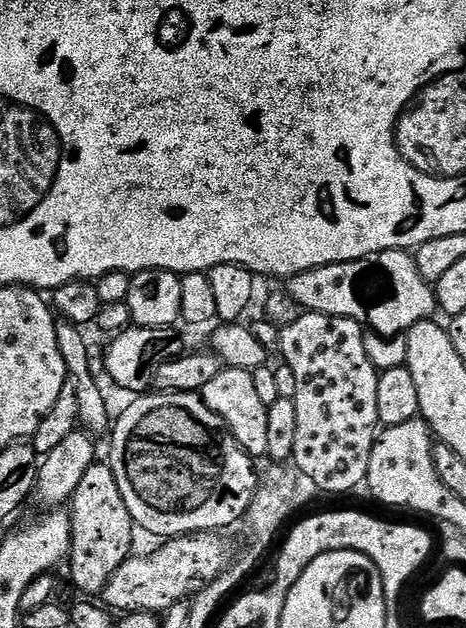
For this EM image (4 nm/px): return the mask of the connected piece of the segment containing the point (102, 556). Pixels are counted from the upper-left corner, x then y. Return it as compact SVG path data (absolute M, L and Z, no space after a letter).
M95 460L88 468L88 472L84 472L83 478L80 479L80 485L76 488L74 495L70 497L68 513L72 524L72 540L68 559L70 578L74 581L75 588L82 593L79 595L101 595L108 580L112 580L112 572L116 572L116 568L120 568L120 564L124 564L124 560L131 557L133 550L130 549L134 546L134 534L136 535L136 527L128 512L128 504L124 504L124 496L120 496L116 476L109 464L102 460Z

